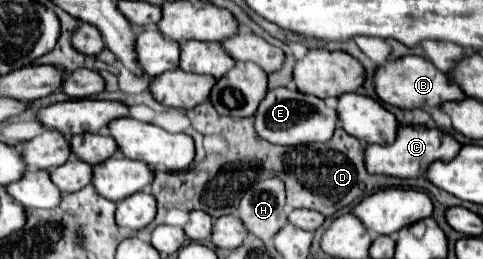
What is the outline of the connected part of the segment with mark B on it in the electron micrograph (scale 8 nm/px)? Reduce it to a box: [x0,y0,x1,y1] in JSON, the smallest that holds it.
[374,56,466,110]

